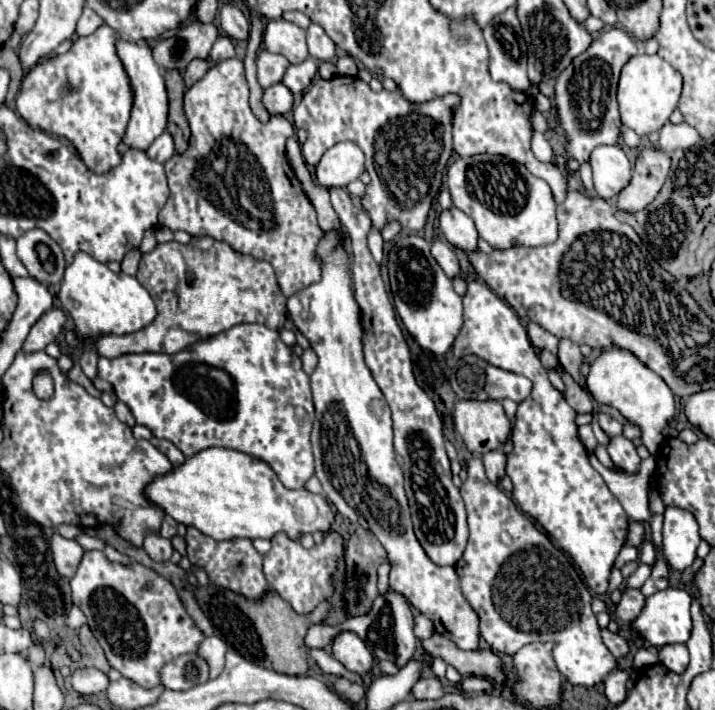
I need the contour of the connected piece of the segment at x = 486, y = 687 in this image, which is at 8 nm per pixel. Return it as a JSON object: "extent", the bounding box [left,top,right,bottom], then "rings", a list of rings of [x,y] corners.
{"extent":[461,675,494,693],"rings":[[[472,675],[461,681],[461,687],[465,693],[482,693],[492,691],[494,683],[486,678]]]}

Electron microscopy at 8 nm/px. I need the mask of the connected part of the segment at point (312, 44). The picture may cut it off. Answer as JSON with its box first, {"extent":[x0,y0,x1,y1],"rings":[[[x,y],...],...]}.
{"extent":[306,24,334,60],"rings":[[[310,24],[306,30],[306,42],[310,56],[316,60],[332,60],[334,58],[334,42],[328,38],[320,24]]]}

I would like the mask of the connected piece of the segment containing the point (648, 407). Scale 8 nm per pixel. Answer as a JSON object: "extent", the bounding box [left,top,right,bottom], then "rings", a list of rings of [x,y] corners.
{"extent":[586,348,676,454],"rings":[[[612,348],[604,350],[592,362],[586,378],[586,388],[598,404],[616,408],[622,416],[626,416],[630,422],[642,428],[642,442],[650,450],[650,454],[656,454],[660,450],[664,442],[660,430],[674,416],[676,402],[672,390],[656,372],[652,372],[646,364],[642,364],[632,352],[624,348]]]}

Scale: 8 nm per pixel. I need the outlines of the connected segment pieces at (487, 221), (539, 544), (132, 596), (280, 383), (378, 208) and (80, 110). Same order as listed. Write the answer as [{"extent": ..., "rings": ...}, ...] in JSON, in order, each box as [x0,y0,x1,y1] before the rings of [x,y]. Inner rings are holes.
[{"extent":[448,154,558,250],"rings":[[[492,154],[458,158],[448,168],[448,190],[454,206],[474,220],[480,238],[496,250],[544,246],[558,238],[556,204],[550,186],[514,160]]]},{"extent":[456,458,616,686],"rings":[[[472,458],[468,462],[468,482],[462,484],[460,494],[464,498],[468,510],[468,526],[470,538],[464,550],[462,560],[456,564],[456,572],[460,570],[462,594],[474,608],[480,618],[480,634],[490,644],[492,650],[500,654],[514,656],[522,646],[532,642],[554,642],[554,660],[562,676],[572,684],[594,686],[602,682],[608,672],[616,668],[616,658],[608,652],[604,642],[600,640],[600,628],[596,614],[592,612],[592,596],[584,586],[580,574],[568,556],[558,550],[550,538],[534,526],[534,522],[516,508],[512,498],[508,498],[498,486],[494,486],[484,472],[484,464],[480,458]]]},{"extent":[70,550,206,688],"rings":[[[90,550],[84,554],[76,576],[72,576],[70,588],[72,602],[86,614],[88,626],[110,666],[142,688],[156,688],[160,668],[182,654],[196,652],[206,638],[186,612],[174,584],[140,562],[112,564],[104,552]],[[146,584],[150,584],[148,590]]]},{"extent":[98,324,314,488],"rings":[[[240,324],[174,356],[152,352],[124,354],[116,358],[100,356],[98,376],[114,386],[114,394],[120,402],[132,408],[138,424],[150,428],[156,438],[166,438],[176,444],[186,458],[212,446],[246,452],[268,462],[286,488],[302,488],[314,474],[310,444],[314,404],[310,380],[302,370],[300,358],[292,354],[282,340],[278,340],[276,330],[262,324]]]},{"extent":[294,76,460,230],"rings":[[[334,76],[330,80],[318,78],[312,82],[310,90],[302,96],[300,104],[294,108],[294,126],[308,130],[308,140],[302,146],[302,156],[306,164],[312,168],[318,164],[322,154],[338,142],[350,140],[354,142],[366,156],[366,172],[370,174],[370,184],[366,186],[360,204],[364,212],[372,220],[374,230],[382,230],[392,220],[400,222],[406,230],[422,230],[428,222],[428,212],[432,208],[432,200],[438,196],[442,186],[442,176],[446,172],[446,164],[452,156],[452,112],[460,104],[460,96],[448,94],[436,100],[414,104],[402,96],[402,92],[380,90],[374,92],[364,80],[354,76]]]},{"extent":[16,24,134,174],"rings":[[[102,24],[90,36],[80,36],[66,54],[60,54],[54,60],[48,58],[48,60],[42,60],[40,64],[36,64],[24,76],[22,88],[16,96],[16,110],[32,128],[40,128],[48,134],[66,138],[78,150],[84,164],[92,172],[98,172],[98,174],[108,172],[110,168],[114,168],[120,162],[120,154],[118,154],[116,146],[120,144],[120,140],[124,136],[124,130],[126,130],[126,124],[130,118],[130,110],[132,110],[132,102],[134,102],[130,78],[128,78],[124,66],[120,64],[120,58],[116,52],[116,40],[120,40],[120,34],[116,30],[112,30],[108,24]],[[66,82],[72,86],[68,92],[64,88]]]}]

